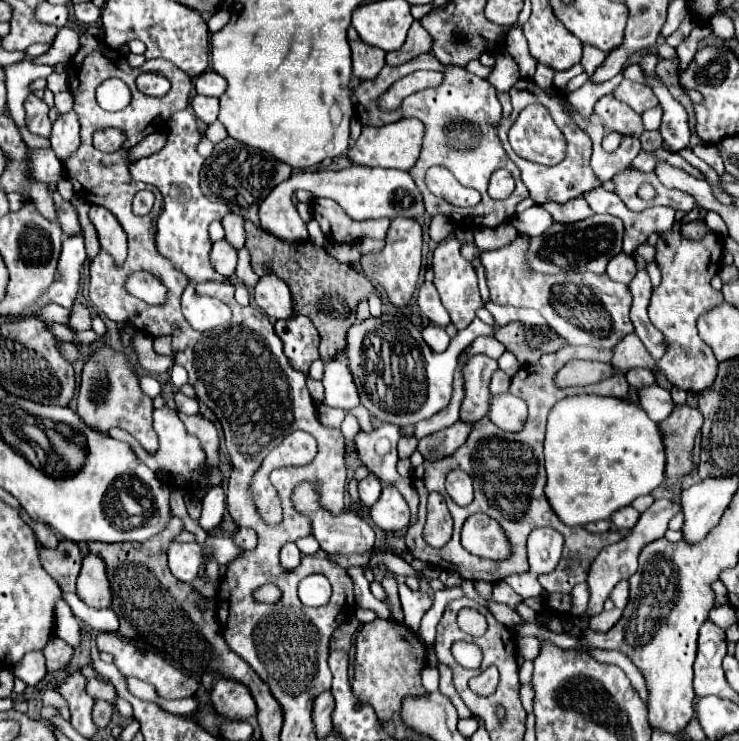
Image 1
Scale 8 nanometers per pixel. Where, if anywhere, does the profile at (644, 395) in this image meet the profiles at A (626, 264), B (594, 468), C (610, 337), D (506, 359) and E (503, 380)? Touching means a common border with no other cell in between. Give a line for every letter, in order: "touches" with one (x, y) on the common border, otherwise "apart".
A: apart
B: touches (648, 415)
C: apart
D: apart
E: apart

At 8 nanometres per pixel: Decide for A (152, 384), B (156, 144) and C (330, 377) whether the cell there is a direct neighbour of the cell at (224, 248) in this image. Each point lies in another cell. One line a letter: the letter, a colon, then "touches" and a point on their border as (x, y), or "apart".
A: apart
B: apart
C: apart

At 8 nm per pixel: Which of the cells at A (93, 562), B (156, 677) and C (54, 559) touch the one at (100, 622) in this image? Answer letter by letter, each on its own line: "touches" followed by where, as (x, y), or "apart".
A: touches (88, 604)
B: touches (108, 632)
C: touches (68, 591)

